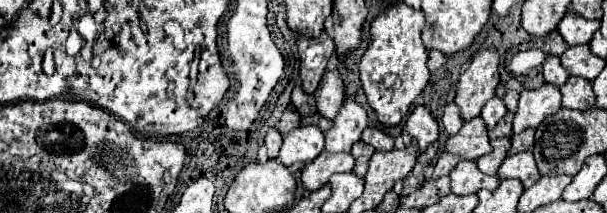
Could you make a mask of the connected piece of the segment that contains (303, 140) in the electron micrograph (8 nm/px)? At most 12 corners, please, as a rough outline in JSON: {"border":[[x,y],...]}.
{"border":[[317,125],[289,131],[277,159],[291,167],[323,151]]}

